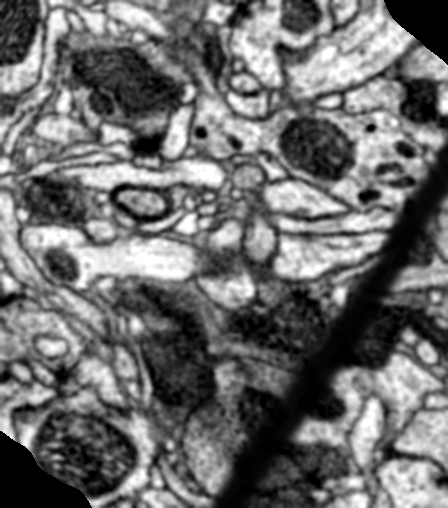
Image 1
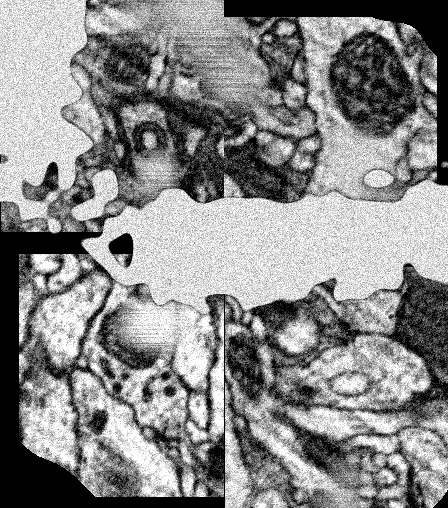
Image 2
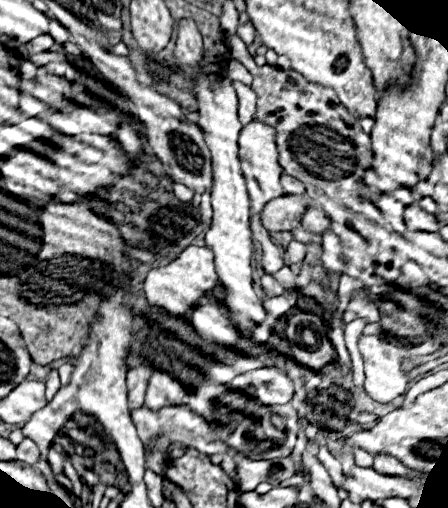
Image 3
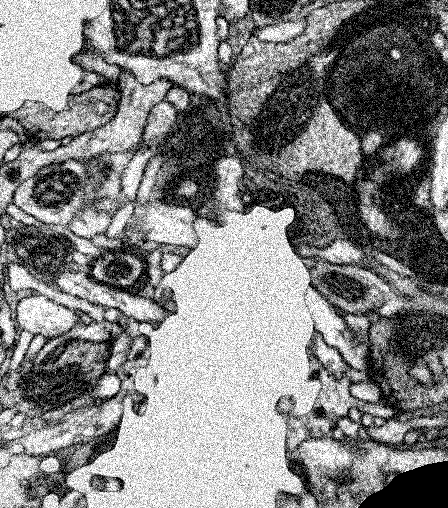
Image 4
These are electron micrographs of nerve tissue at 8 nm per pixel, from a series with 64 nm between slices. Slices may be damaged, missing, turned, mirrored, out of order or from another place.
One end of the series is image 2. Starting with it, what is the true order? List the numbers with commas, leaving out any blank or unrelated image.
2, 3, 4, 1

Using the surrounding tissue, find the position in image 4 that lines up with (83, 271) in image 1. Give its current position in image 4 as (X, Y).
(84, 186)

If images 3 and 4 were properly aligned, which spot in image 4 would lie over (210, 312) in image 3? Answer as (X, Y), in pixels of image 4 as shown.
(187, 195)

